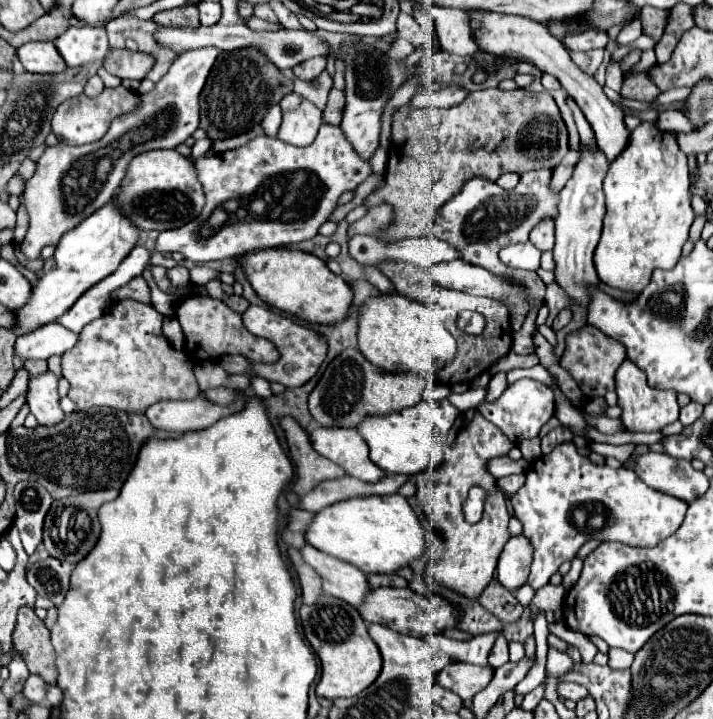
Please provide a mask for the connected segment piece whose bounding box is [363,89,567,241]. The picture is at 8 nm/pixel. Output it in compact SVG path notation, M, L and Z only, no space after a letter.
M481 89L469 93L463 103L451 109L417 109L411 105L403 105L391 117L391 131L393 137L389 147L385 185L375 189L363 201L365 207L373 207L379 203L391 203L395 207L395 223L383 231L383 241L423 237L425 229L431 227L435 209L439 209L439 205L455 195L471 177L497 181L503 173L521 175L531 169L553 169L567 153L567 129L553 97L547 91L531 93L527 89Z

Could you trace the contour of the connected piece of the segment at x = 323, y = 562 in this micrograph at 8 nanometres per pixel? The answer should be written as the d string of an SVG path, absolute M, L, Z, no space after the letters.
M305 545L301 549L301 555L321 575L323 591L327 595L339 597L355 607L363 605L363 601L371 589L367 575L363 571L359 571L351 563L345 563L323 551L317 551L311 545Z

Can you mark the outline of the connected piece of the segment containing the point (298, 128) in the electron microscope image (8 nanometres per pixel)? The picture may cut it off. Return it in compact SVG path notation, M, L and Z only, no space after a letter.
M289 93L279 103L283 111L283 123L279 129L279 139L297 147L313 143L321 127L321 109L297 93Z

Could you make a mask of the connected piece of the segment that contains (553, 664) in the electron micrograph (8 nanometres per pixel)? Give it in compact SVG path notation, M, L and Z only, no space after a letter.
M549 649L547 655L547 677L561 677L569 673L573 667L573 659L557 649Z

